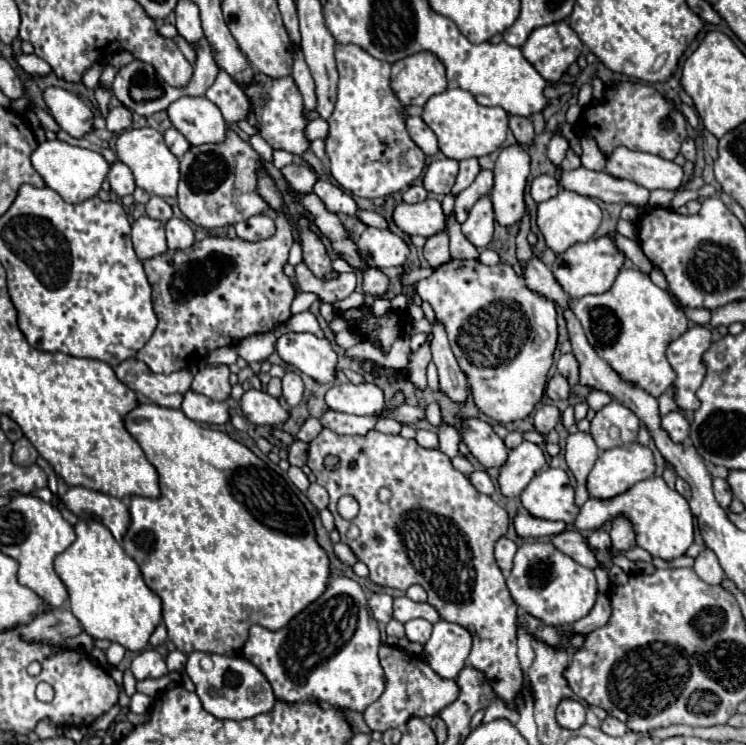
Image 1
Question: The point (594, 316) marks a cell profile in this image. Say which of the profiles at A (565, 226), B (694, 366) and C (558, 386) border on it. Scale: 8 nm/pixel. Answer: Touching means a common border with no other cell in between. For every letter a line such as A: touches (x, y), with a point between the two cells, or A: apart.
A: apart
B: touches (667, 358)
C: apart

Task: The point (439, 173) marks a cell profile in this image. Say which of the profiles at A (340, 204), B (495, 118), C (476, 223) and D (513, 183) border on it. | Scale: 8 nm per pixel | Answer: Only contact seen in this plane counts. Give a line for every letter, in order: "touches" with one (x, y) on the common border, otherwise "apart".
A: apart
B: touches (451, 158)
C: apart
D: apart

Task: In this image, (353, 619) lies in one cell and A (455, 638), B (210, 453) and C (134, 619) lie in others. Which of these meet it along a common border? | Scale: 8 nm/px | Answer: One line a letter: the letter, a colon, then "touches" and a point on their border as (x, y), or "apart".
A: apart
B: touches (288, 623)
C: apart

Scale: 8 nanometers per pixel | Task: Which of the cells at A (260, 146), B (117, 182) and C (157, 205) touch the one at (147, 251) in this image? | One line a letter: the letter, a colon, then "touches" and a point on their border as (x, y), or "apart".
A: apart
B: apart
C: touches (155, 219)

